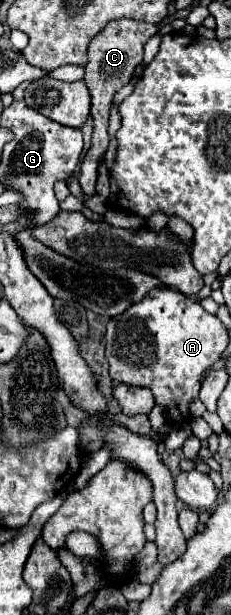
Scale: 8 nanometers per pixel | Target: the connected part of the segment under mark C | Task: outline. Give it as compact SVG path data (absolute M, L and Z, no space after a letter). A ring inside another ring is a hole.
M116 19L110 21L110 25L106 25L106 29L102 29L104 33L98 33L98 37L94 37L94 41L90 43L88 49L88 65L86 65L86 75L84 75L84 83L88 85L90 93L92 93L92 117L94 117L94 135L92 135L92 147L86 153L82 167L80 167L80 187L84 193L84 199L90 199L96 195L96 169L98 169L98 159L104 155L106 147L108 147L108 115L110 115L110 105L112 105L112 97L118 89L122 89L126 83L130 83L134 69L142 63L142 55L144 55L144 43L158 31L156 25L150 23L142 23L136 19Z

